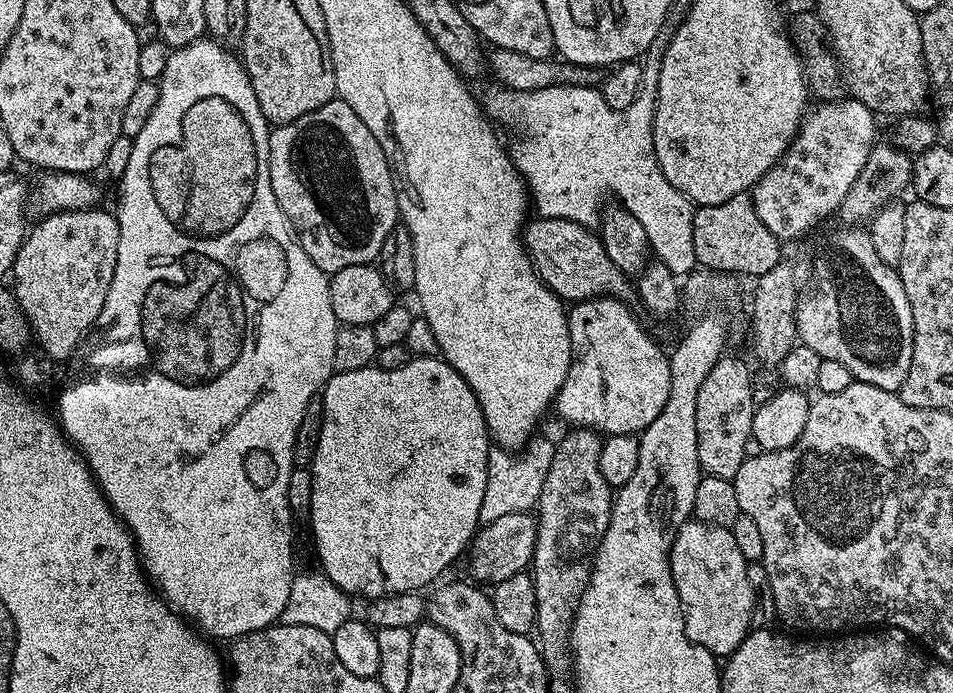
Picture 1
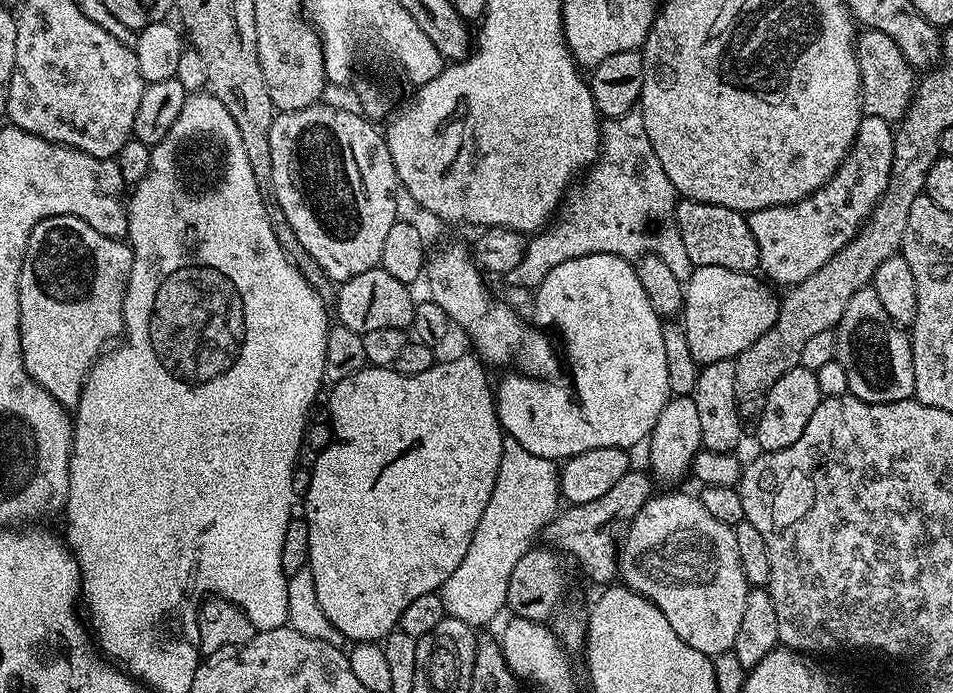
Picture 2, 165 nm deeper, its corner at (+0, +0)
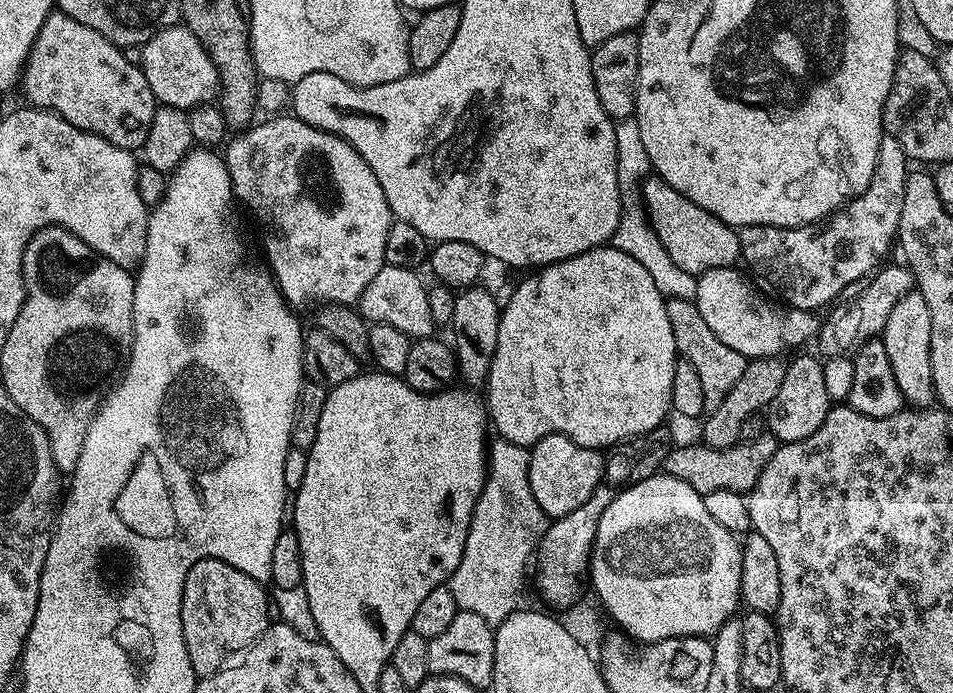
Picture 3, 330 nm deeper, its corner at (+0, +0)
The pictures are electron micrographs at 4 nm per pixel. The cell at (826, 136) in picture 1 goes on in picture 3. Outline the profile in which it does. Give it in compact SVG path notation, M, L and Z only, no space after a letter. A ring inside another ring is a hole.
M885 134L878 146L878 162L874 166L870 186L865 192L858 194L858 198L844 205L840 211L833 212L831 216L817 220L814 224L803 224L793 228L746 226L739 229L740 254L743 263L748 263L747 271L761 285L769 284L773 288L771 291L785 305L807 312L820 310L823 304L831 305L837 299L835 296L846 291L855 280L863 281L869 274L875 273L885 263L884 255L897 243L898 218L902 218L902 194L906 194L906 178L909 171L910 161L902 146L892 136Z

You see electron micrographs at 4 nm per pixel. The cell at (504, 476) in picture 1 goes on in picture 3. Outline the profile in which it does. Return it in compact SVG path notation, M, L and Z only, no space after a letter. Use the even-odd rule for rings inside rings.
M500 437L489 443L484 489L471 515L462 561L448 583L457 609L476 614L493 628L516 610L520 574L548 525L548 517L530 490L529 454L525 445Z

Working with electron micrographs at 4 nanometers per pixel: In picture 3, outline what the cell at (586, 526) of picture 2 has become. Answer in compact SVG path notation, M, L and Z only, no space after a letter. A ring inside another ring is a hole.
M765 434L753 441L746 441L729 448L712 448L709 444L684 444L681 448L673 447L664 459L663 471L669 476L686 482L686 486L694 486L701 496L711 494L714 490L734 490L745 494L752 491L753 486L762 478L762 470L766 470L766 462L774 458L778 441L775 436Z

